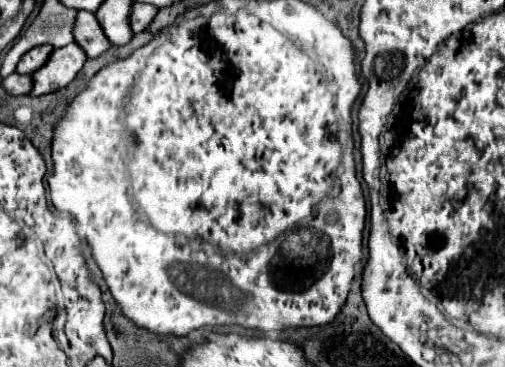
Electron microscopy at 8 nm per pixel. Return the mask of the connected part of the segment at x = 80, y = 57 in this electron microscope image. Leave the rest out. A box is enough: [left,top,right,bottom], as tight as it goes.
[28,43,86,97]

